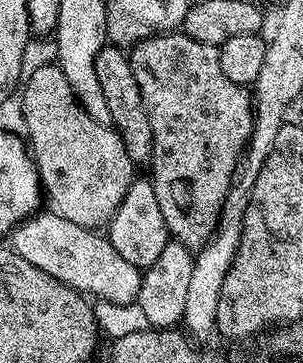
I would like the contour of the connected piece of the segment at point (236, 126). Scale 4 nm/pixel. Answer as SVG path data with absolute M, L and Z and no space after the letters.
M180 30L139 40L131 45L128 61L138 81L138 90L142 90L146 118L150 118L150 181L169 237L190 250L199 250L212 237L224 199L230 190L230 182L236 175L244 147L248 145L252 133L252 93L245 85L230 82L230 78L222 74L217 45L194 42L194 38L184 35Z

